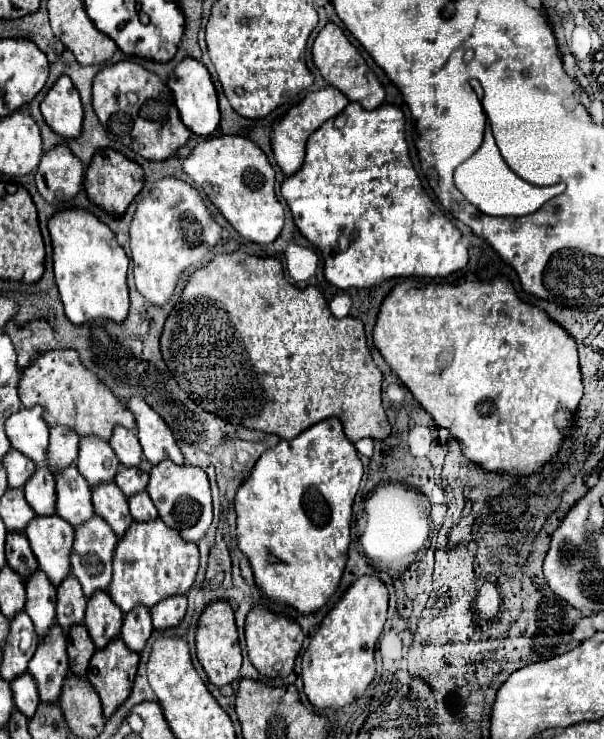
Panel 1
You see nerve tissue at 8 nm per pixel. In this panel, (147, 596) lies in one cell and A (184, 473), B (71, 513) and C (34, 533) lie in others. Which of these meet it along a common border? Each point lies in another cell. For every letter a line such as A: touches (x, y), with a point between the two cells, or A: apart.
A: touches (176, 530)
B: apart
C: apart

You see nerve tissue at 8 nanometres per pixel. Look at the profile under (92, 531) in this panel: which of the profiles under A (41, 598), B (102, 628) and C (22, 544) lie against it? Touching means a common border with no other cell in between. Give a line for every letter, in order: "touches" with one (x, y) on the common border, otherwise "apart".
A: apart
B: touches (95, 593)
C: apart

